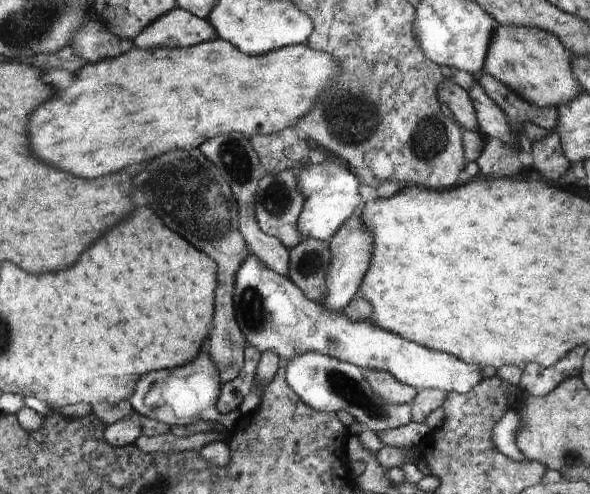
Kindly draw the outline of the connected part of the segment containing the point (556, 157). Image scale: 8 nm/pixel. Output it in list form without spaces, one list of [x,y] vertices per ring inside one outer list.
[[[555,131],[539,142],[531,144],[533,167],[547,181],[564,176],[572,164],[564,156],[560,135]]]

